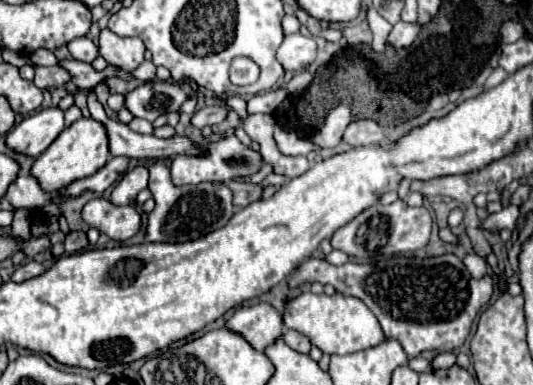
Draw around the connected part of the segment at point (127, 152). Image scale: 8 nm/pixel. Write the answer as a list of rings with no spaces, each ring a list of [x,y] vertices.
[[[94,94],[88,96],[88,110],[90,110],[90,116],[92,120],[100,120],[100,124],[104,124],[106,132],[108,132],[108,148],[110,148],[110,154],[112,156],[128,156],[128,158],[134,158],[134,160],[148,160],[148,158],[170,158],[170,156],[178,156],[178,154],[186,154],[186,156],[202,156],[206,154],[204,146],[190,140],[188,136],[180,136],[180,134],[174,134],[172,138],[156,138],[156,136],[144,136],[144,134],[138,134],[138,132],[132,132],[126,124],[118,122],[118,120],[112,120],[106,116],[102,104],[96,100]]]

